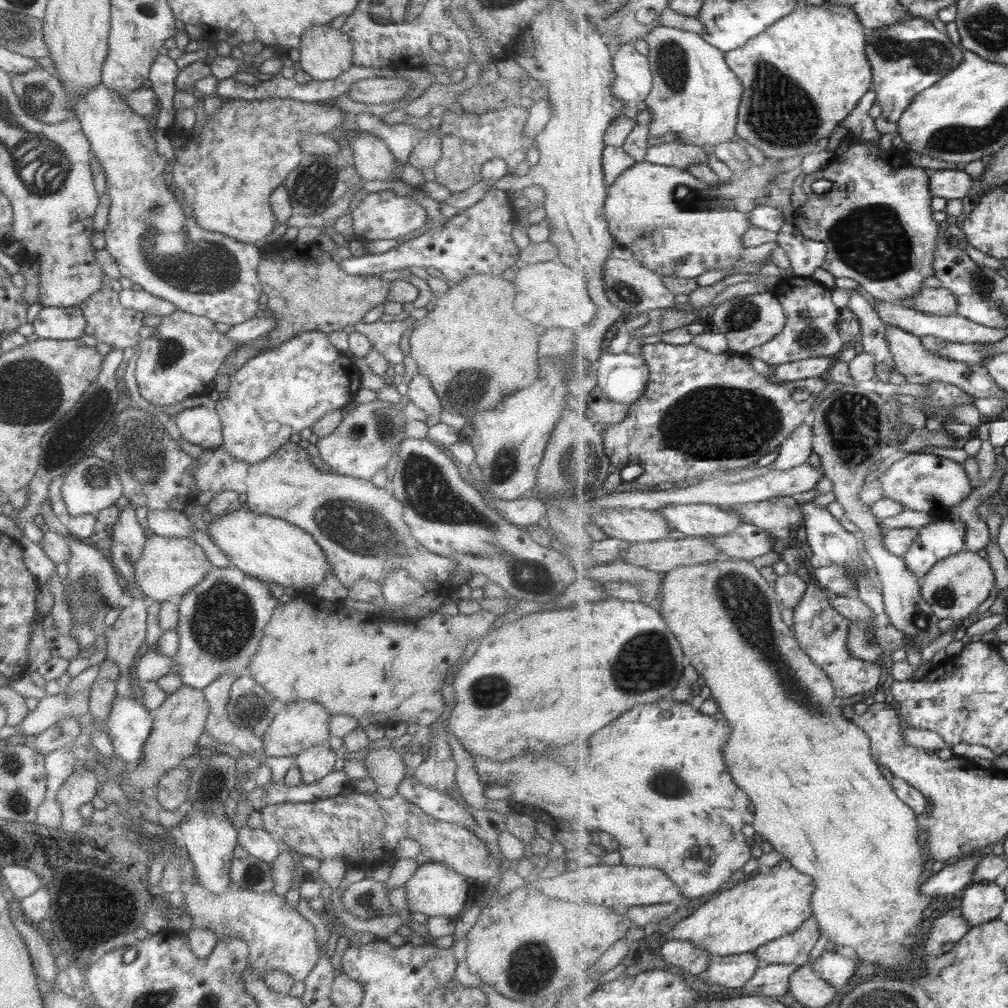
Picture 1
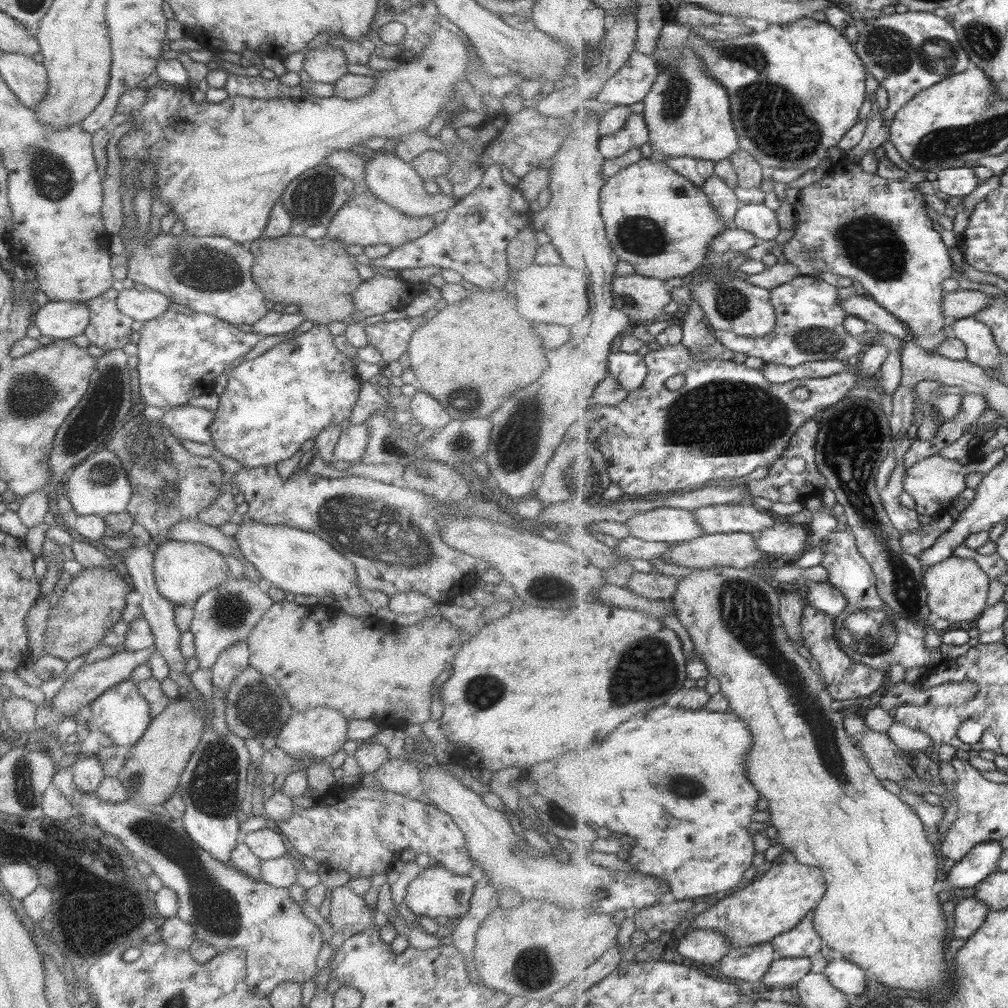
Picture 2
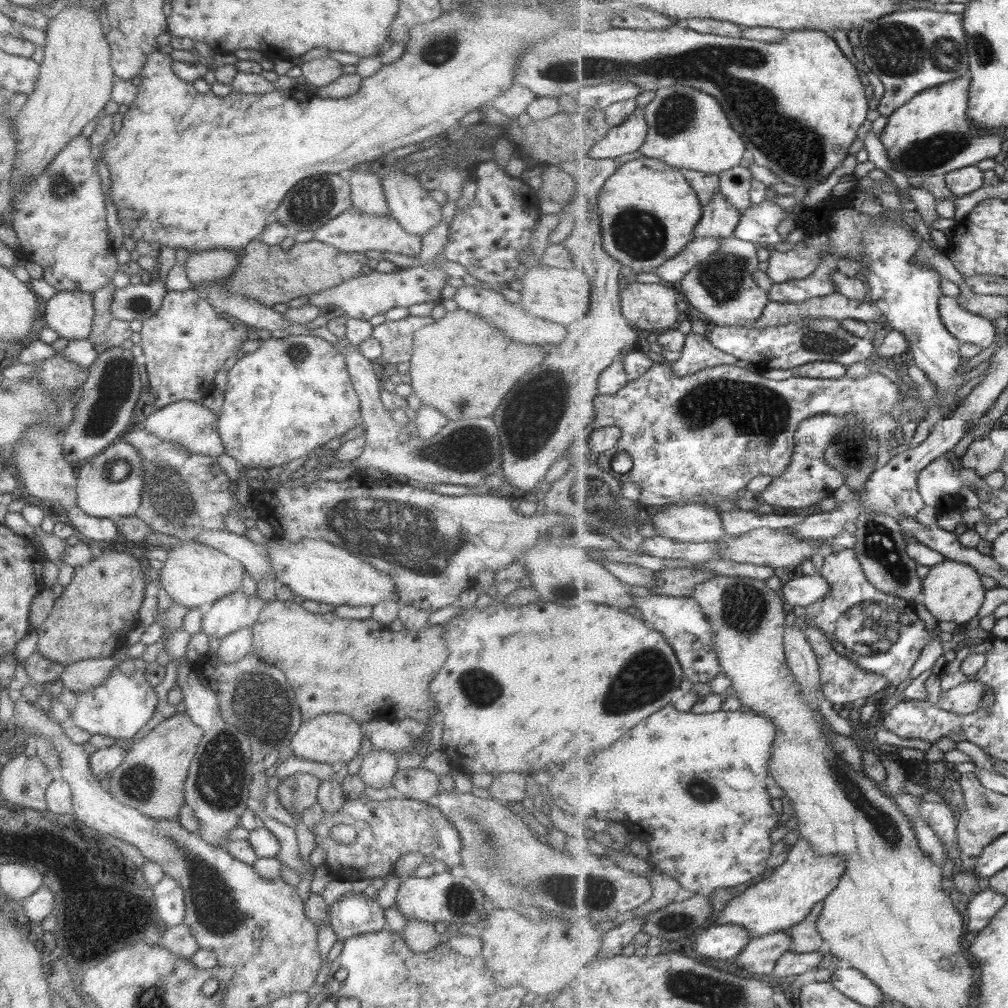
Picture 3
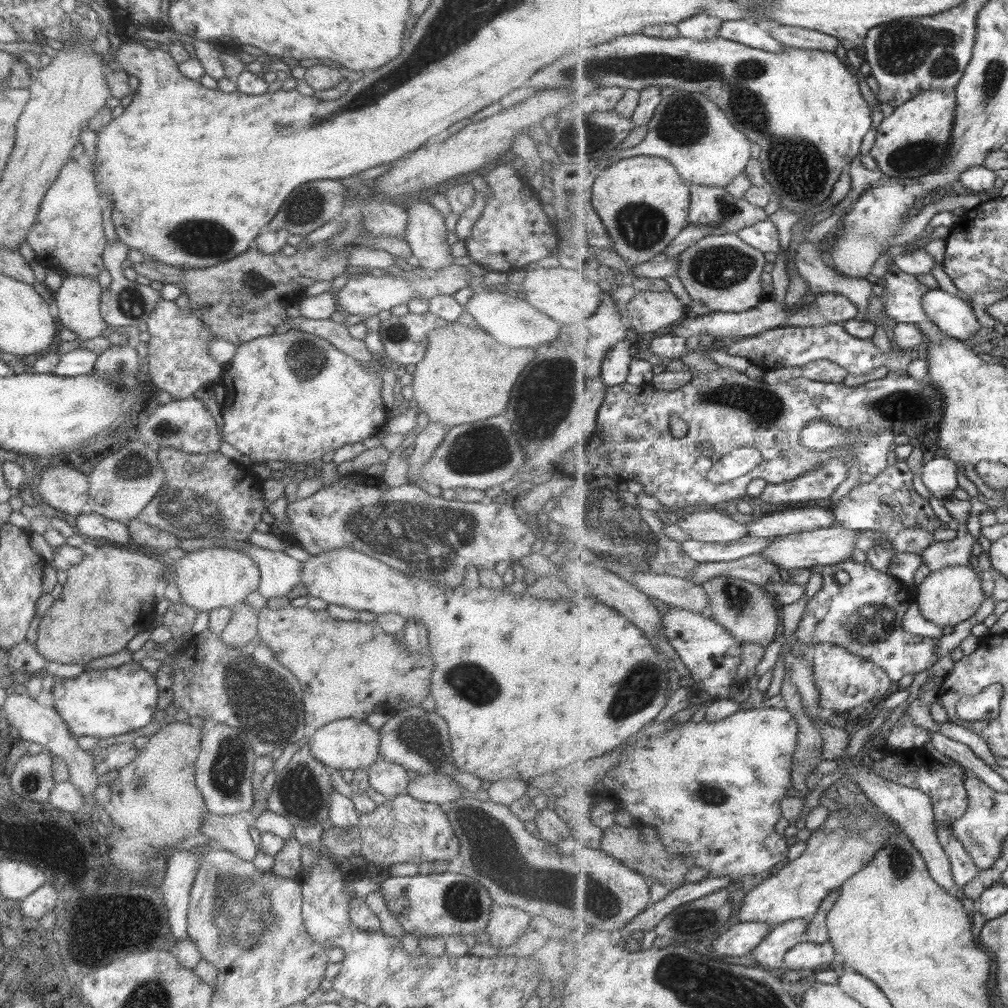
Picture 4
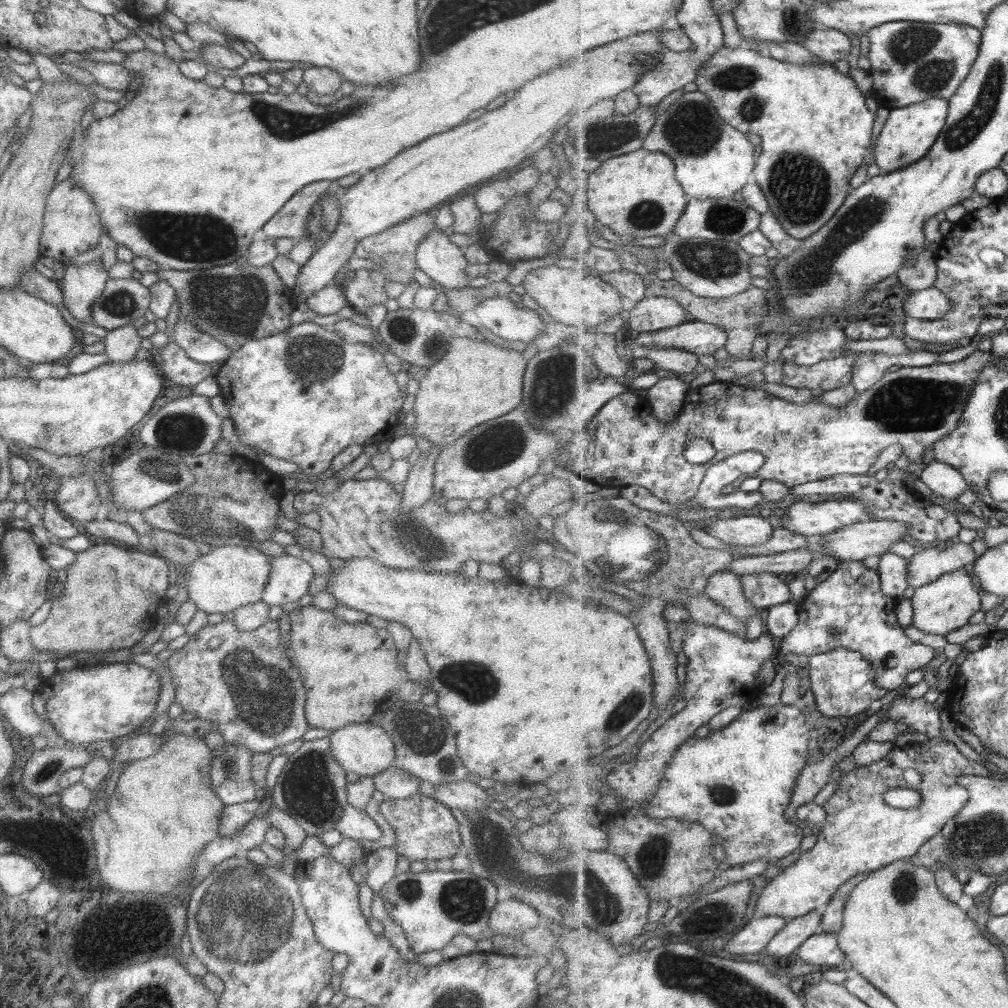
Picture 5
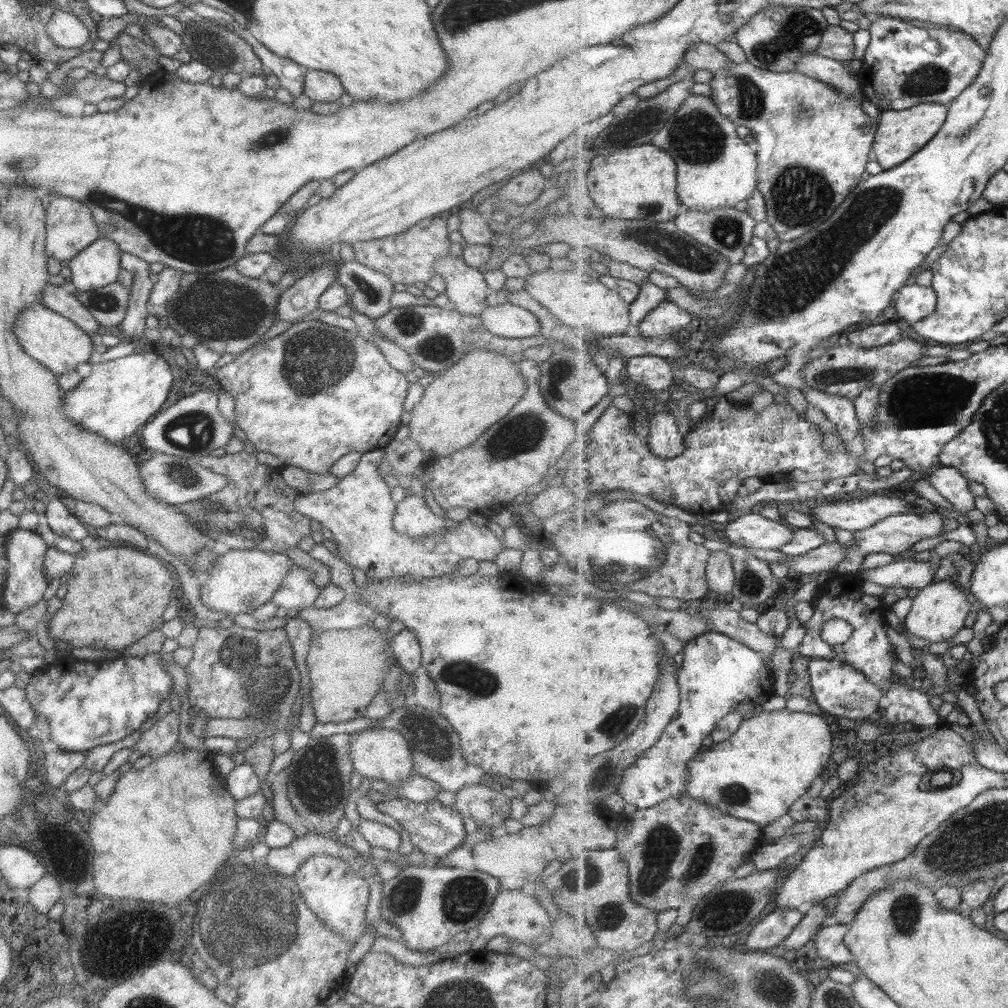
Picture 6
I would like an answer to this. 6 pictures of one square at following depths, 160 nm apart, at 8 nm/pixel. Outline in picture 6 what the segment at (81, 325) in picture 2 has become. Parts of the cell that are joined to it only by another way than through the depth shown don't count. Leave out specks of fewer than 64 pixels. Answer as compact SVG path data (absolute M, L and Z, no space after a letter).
M97 238L69 260L70 279L66 286L74 292L87 292L115 283L121 270L120 255L111 240Z

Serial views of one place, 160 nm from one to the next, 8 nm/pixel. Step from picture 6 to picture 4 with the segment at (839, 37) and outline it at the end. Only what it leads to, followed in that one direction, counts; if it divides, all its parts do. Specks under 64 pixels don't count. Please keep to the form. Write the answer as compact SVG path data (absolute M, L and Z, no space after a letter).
M777 25L777 27L769 27L768 31L788 47L797 49L835 52L842 44L836 36L801 27Z

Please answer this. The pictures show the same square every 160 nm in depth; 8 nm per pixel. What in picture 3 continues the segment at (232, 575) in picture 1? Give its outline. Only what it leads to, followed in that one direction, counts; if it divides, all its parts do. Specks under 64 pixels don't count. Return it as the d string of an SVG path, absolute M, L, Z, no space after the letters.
M241 589L219 598L202 609L200 631L206 634L207 638L223 638L235 630L250 627L257 620L259 611L266 602L257 595L245 595Z

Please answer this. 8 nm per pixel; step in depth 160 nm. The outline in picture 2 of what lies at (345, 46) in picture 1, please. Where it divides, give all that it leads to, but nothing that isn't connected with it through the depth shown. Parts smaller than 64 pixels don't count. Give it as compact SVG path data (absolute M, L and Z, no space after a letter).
M321 45L317 49L309 49L304 56L302 69L313 82L321 82L321 84L333 84L338 78L341 78L348 72L345 69L347 62L340 48L334 46Z

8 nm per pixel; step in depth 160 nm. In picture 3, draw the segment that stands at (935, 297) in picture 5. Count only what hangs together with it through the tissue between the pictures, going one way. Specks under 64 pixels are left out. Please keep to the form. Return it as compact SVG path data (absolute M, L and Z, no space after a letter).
M943 296L940 298L940 315L947 330L960 342L989 348L997 340L997 330L990 318L971 312L960 303L960 298Z

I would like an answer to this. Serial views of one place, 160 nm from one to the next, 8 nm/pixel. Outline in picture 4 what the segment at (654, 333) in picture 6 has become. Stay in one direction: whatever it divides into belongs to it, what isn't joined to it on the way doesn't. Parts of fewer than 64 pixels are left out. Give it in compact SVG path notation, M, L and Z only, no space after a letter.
M639 291L627 304L625 317L629 327L639 333L655 332L677 325L690 314L673 292Z

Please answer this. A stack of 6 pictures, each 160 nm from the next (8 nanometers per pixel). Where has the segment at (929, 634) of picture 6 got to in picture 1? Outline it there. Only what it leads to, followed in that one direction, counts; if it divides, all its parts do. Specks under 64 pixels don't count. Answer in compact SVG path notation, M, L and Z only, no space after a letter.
M964 550L938 562L920 580L922 594L931 604L933 612L941 618L961 620L975 615L979 606L991 596L996 586L996 573L989 559L982 558L977 552Z

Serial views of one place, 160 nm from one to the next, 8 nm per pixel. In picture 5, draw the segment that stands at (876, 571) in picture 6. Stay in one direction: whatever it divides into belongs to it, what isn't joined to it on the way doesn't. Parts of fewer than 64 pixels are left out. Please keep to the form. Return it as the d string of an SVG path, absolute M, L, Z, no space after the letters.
M955 543L951 547L921 548L909 561L907 582L918 589L939 580L944 574L972 566L977 554L971 544Z

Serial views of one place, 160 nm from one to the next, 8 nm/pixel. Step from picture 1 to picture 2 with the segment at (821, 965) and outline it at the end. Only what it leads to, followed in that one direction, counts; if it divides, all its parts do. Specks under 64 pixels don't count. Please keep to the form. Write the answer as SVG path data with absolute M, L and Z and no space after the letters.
M844 957L833 958L822 974L849 996L861 996L867 990L865 970Z

